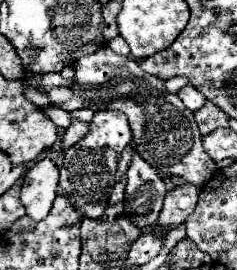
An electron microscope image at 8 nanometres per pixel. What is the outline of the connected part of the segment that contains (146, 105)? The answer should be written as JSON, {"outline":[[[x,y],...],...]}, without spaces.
{"outline":[[[102,47],[92,55],[84,55],[74,63],[74,83],[70,85],[72,97],[66,103],[54,105],[64,111],[76,109],[116,109],[126,113],[136,151],[162,175],[180,175],[196,187],[204,187],[214,171],[216,163],[208,157],[202,147],[202,135],[196,127],[194,113],[188,111],[182,101],[168,93],[162,79],[156,79],[140,69],[132,57],[116,55],[110,47]]]}

